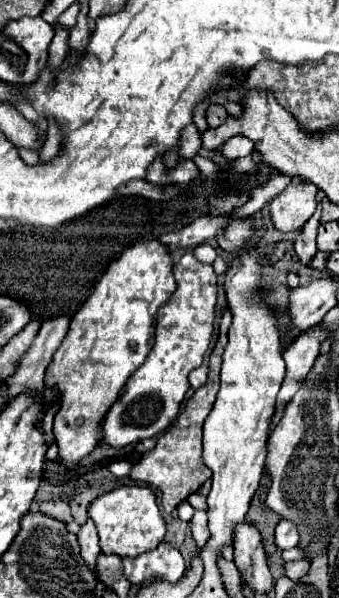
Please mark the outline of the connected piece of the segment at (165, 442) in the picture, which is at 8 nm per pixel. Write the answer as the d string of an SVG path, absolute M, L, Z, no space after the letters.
M225 306L221 310L221 324L219 324L219 338L217 344L209 356L209 378L205 382L205 386L197 388L195 394L191 396L191 400L187 402L183 414L177 416L177 420L157 438L157 444L153 450L145 452L143 458L133 466L131 470L131 478L133 480L141 480L147 484L153 484L159 492L161 492L161 504L165 508L167 514L171 514L179 502L183 502L187 496L191 496L193 492L199 490L199 486L211 478L211 470L205 468L203 460L201 460L201 428L203 422L209 414L209 410L213 408L215 396L219 392L219 370L221 370L221 356L227 344L227 330L231 326L231 310L229 306Z

